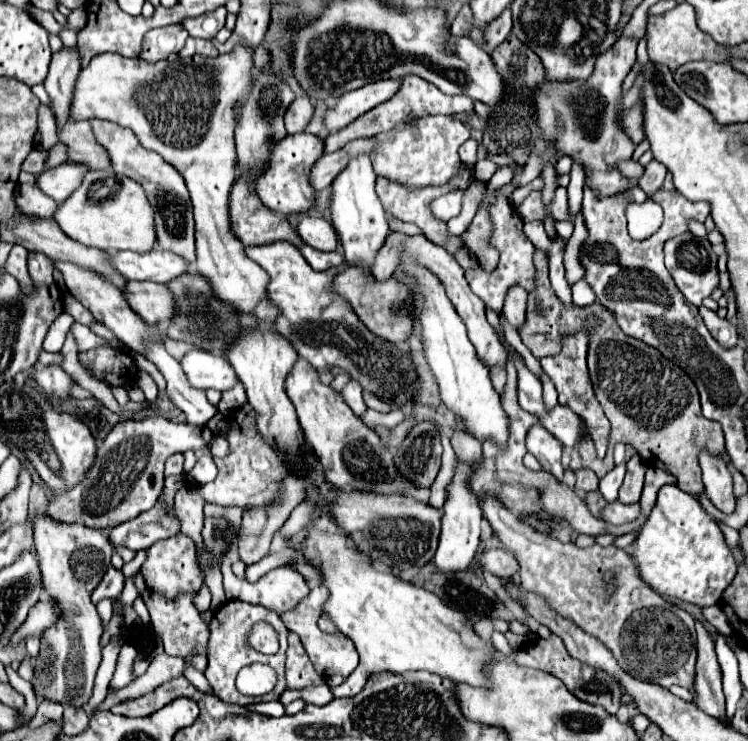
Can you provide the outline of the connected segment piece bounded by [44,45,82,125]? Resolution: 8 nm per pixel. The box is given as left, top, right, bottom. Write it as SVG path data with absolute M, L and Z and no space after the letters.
M78 45L62 47L60 51L52 53L50 71L44 81L44 87L52 99L52 111L58 119L58 125L64 125L68 121L72 89L74 89L80 69L82 69L82 59L80 59L78 49L80 49Z

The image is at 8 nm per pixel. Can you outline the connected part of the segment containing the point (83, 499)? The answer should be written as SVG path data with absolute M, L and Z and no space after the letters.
M162 415L120 421L98 447L94 465L78 487L64 493L52 493L48 497L46 515L58 523L78 523L92 529L112 529L134 519L142 511L154 507L162 495L164 461L170 455L184 453L188 449L208 449L212 439L214 435L206 425L194 427L188 423L172 423Z

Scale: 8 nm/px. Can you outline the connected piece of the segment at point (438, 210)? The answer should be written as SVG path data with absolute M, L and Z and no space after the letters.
M456 189L456 191L448 193L448 195L442 195L442 197L434 199L434 201L428 205L430 211L432 211L432 217L438 219L438 221L442 221L442 223L450 221L452 217L458 217L460 211L462 211L464 193L466 193L464 189Z

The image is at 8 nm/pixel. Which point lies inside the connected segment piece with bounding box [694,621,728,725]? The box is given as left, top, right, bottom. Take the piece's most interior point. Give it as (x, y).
(708, 693)

